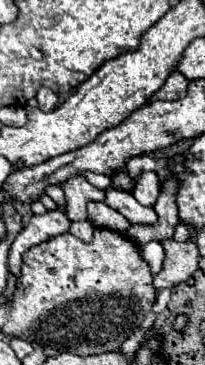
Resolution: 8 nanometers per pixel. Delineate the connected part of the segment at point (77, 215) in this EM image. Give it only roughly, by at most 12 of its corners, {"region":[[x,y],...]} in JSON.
{"region":[[83,176],[65,180],[67,216],[87,218],[85,204],[103,200],[105,190],[95,188]]}

